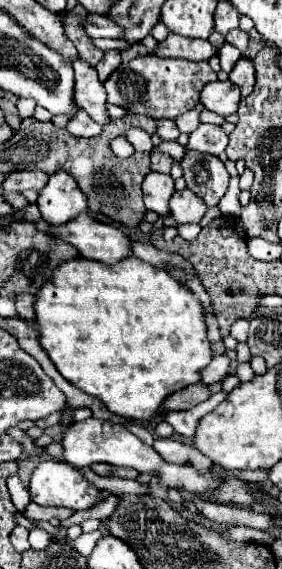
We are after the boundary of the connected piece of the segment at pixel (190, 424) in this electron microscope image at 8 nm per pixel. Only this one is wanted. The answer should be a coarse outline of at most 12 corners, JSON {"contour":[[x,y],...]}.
{"contour":[[226,391],[214,393],[188,411],[168,411],[166,421],[184,437],[192,437],[200,417],[210,413]]}

